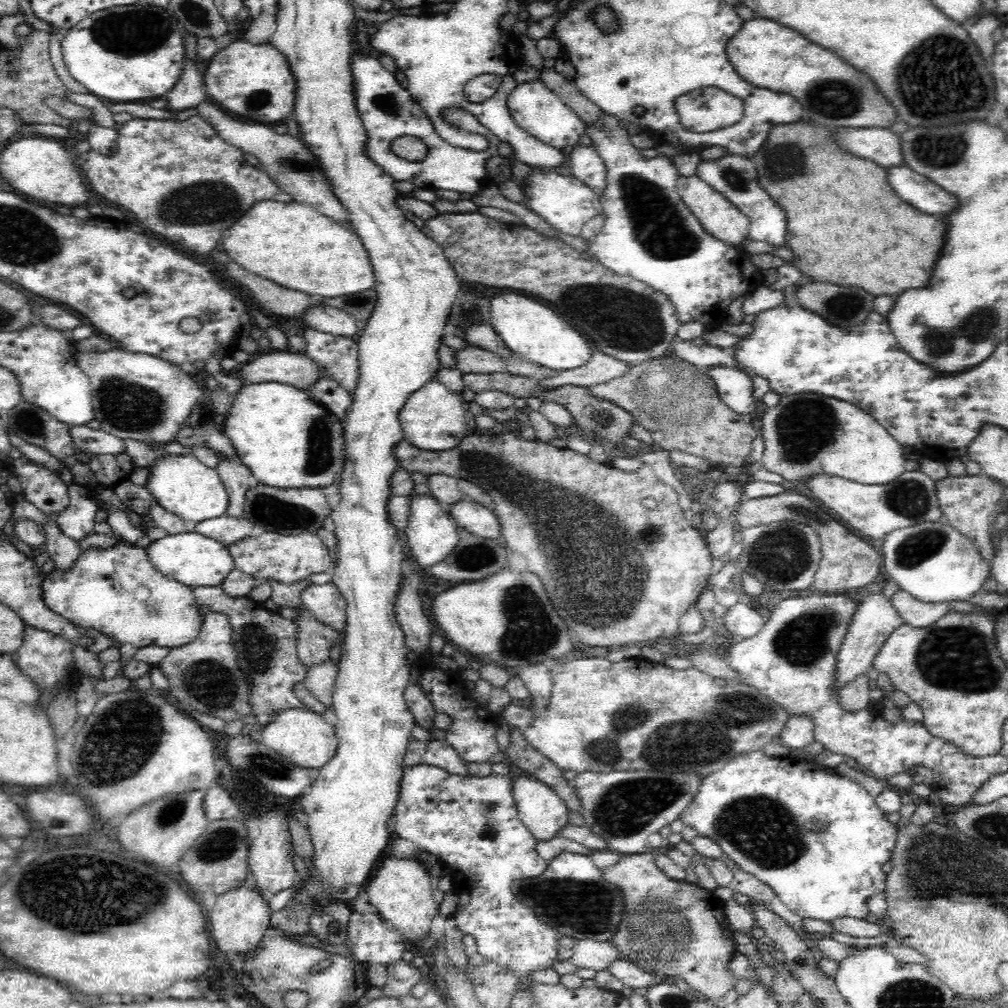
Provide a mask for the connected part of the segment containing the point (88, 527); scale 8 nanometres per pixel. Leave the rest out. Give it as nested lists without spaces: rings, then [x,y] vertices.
[[[83,487],[68,491],[68,505],[56,518],[56,524],[64,535],[79,542],[94,530],[99,504]]]

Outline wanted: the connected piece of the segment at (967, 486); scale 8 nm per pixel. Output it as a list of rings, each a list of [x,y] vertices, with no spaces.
[[[983,474],[955,478],[948,476],[936,482],[937,503],[943,512],[944,521],[958,529],[958,532],[970,540],[975,546],[975,550],[979,552],[979,556],[990,564],[994,558],[990,530],[993,519],[998,514],[998,502],[1004,498],[1003,490],[1005,488],[1006,486],[996,483],[996,480]]]

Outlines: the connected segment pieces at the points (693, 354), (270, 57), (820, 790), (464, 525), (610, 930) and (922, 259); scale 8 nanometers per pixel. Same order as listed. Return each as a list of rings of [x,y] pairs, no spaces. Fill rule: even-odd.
[[[676,336],[673,350],[672,356],[702,369],[712,368],[712,366],[730,366],[740,369],[740,363],[734,359],[734,356],[724,353],[724,350],[718,346],[707,346],[698,341],[682,341]]]
[[[242,36],[238,37],[227,47],[220,49],[208,64],[208,70],[204,72],[204,86],[208,96],[212,98],[214,104],[222,104],[219,110],[224,110],[238,122],[248,124],[268,124],[268,122],[278,122],[288,118],[294,108],[295,101],[295,78],[291,74],[287,60],[270,43],[250,44]]]
[[[752,751],[738,753],[727,762],[718,772],[713,772],[704,777],[696,798],[690,802],[680,814],[680,821],[684,826],[694,829],[698,835],[706,836],[717,842],[723,854],[726,854],[729,863],[733,862],[736,869],[742,869],[758,880],[764,881],[776,893],[776,896],[786,905],[792,913],[799,913],[800,918],[816,918],[816,920],[831,920],[844,916],[854,919],[864,919],[870,912],[867,901],[874,894],[883,893],[885,890],[886,873],[882,871],[882,866],[890,860],[896,844],[896,834],[898,829],[892,822],[888,822],[885,813],[877,805],[876,799],[872,797],[864,787],[853,782],[848,777],[826,772],[826,768],[816,766],[816,762],[793,759],[791,756],[783,758],[768,758],[763,752]]]
[[[465,498],[457,504],[452,504],[446,510],[456,526],[461,526],[462,530],[471,535],[487,539],[500,539],[501,520],[486,505]]]
[[[562,852],[536,878],[513,883],[514,895],[526,904],[542,923],[556,929],[562,936],[575,940],[592,939],[608,942],[622,922],[624,897],[616,885],[602,876],[590,856]]]
[[[802,122],[794,123],[780,123],[770,128],[767,139],[762,145],[761,149],[758,149],[754,156],[751,158],[751,162],[755,166],[757,172],[757,182],[761,185],[769,196],[774,196],[773,200],[777,204],[782,204],[782,208],[786,208],[786,216],[790,216],[790,220],[787,223],[788,242],[787,248],[792,250],[792,254],[795,259],[790,263],[797,269],[800,269],[802,274],[812,277],[814,281],[820,282],[832,282],[832,284],[842,284],[842,286],[848,286],[848,284],[858,284],[860,288],[864,288],[866,292],[874,294],[874,296],[882,296],[882,294],[898,294],[902,292],[902,288],[922,288],[922,284],[926,284],[926,280],[930,280],[930,272],[934,270],[934,264],[936,260],[940,258],[940,250],[944,246],[944,240],[946,240],[946,232],[948,232],[949,224],[943,220],[943,218],[932,218],[928,214],[920,214],[916,208],[912,208],[910,204],[906,204],[904,200],[900,200],[896,196],[896,192],[892,190],[892,186],[888,182],[880,182],[882,178],[888,178],[886,170],[880,168],[878,164],[874,164],[872,160],[866,160],[866,158],[858,158],[846,150],[842,150],[836,140],[832,138],[832,130],[828,128],[822,128],[822,126],[812,126],[812,124],[802,124]]]

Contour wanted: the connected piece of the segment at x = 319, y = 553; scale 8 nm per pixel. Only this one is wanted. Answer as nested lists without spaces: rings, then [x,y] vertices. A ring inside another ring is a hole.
[[[264,531],[260,536],[246,537],[234,544],[226,546],[234,566],[242,572],[260,581],[278,581],[294,584],[300,580],[308,580],[312,574],[331,572],[332,558],[322,540],[313,532],[290,532],[284,535],[278,531]]]

